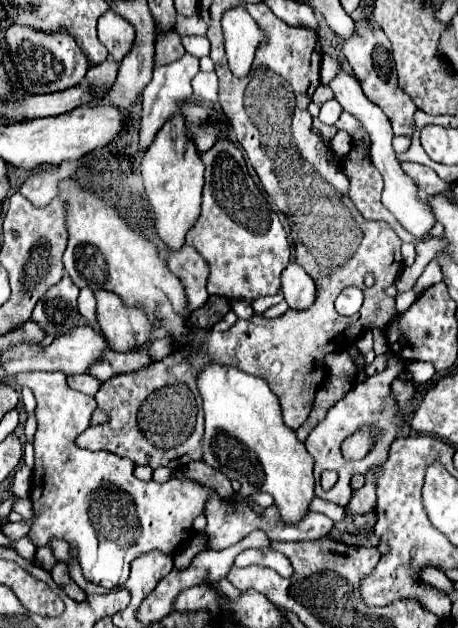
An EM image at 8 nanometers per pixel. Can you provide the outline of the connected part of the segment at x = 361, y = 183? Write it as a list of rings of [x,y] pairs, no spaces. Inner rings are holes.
[[[343,111],[335,123],[335,128],[345,130],[345,132],[349,132],[349,134],[353,136],[353,150],[351,150],[349,156],[345,156],[345,160],[343,160],[343,170],[345,170],[345,174],[347,174],[349,180],[351,180],[349,198],[353,200],[353,204],[357,206],[357,210],[363,214],[366,220],[383,220],[387,222],[389,226],[399,234],[399,238],[403,242],[415,242],[416,244],[417,239],[406,230],[403,230],[403,226],[397,222],[395,217],[391,215],[381,202],[383,180],[381,180],[381,174],[373,168],[373,164],[371,164],[371,160],[369,160],[369,136],[365,136],[361,124],[357,124],[357,120],[353,120],[353,116],[349,116],[348,112]]]

